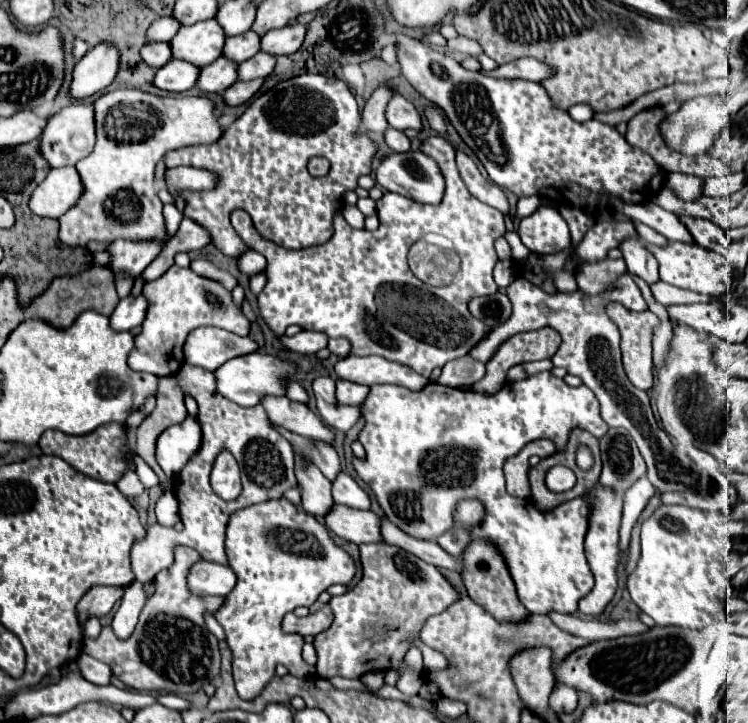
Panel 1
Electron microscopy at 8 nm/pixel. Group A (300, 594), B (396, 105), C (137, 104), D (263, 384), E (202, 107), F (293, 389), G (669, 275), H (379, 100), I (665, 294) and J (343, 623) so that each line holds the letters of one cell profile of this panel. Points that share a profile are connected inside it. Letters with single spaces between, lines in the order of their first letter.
A
B
C E
D
F
G
H
I
J

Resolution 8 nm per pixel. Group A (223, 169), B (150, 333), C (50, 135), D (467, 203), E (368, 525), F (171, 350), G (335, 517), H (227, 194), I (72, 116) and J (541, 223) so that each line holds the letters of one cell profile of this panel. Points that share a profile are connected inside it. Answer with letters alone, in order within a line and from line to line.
A H
B F
C I
D
E G
J

